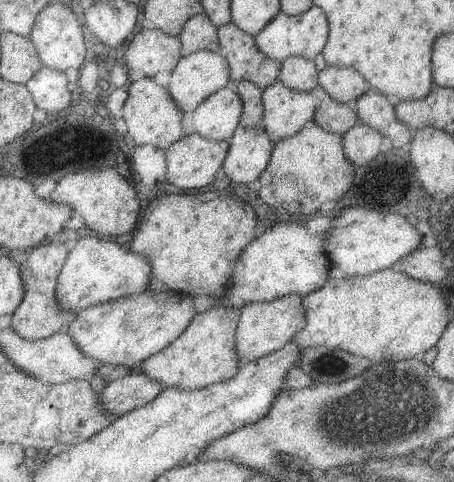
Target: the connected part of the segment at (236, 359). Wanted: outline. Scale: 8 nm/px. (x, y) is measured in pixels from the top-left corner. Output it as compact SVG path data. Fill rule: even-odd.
M212 306L209 311L199 313L191 326L164 351L153 355L139 367L154 381L167 386L178 386L184 389L197 390L220 382L229 382L240 371L243 363L238 353L237 335L242 319L242 309L236 306Z

